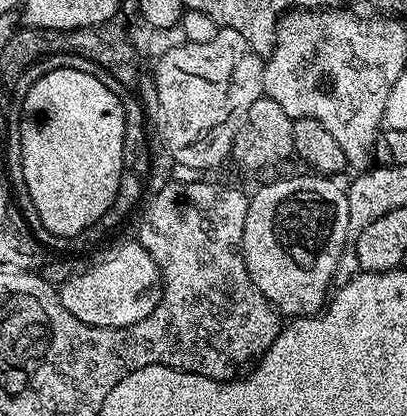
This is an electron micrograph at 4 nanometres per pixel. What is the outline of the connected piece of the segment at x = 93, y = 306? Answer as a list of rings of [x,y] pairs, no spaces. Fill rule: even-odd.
[[[131,242],[118,248],[107,260],[99,262],[87,272],[78,272],[57,289],[61,311],[80,318],[93,328],[123,328],[140,322],[156,310],[162,297],[162,274],[144,245]]]

